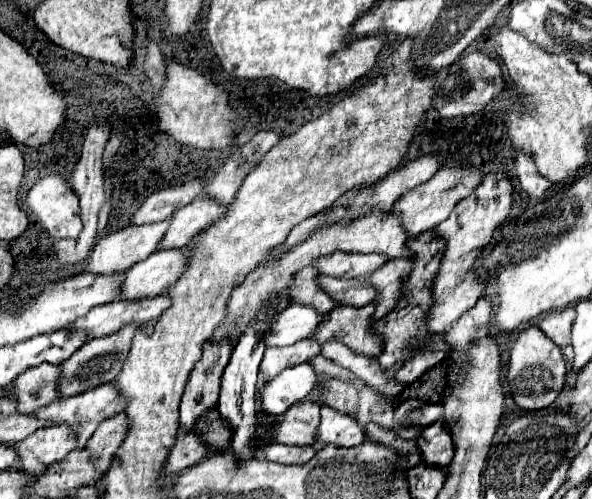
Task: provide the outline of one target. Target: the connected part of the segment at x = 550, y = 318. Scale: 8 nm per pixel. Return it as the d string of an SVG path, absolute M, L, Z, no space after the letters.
M567 306L567 308L561 308L561 310L555 310L555 312L547 314L539 322L539 328L557 346L563 346L563 344L569 344L571 342L569 330L571 330L573 320L575 320L575 308L573 306Z

